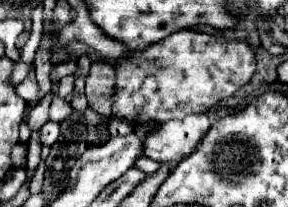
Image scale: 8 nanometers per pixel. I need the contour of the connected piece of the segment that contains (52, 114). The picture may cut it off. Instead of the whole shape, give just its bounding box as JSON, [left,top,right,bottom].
[49,93,73,122]

